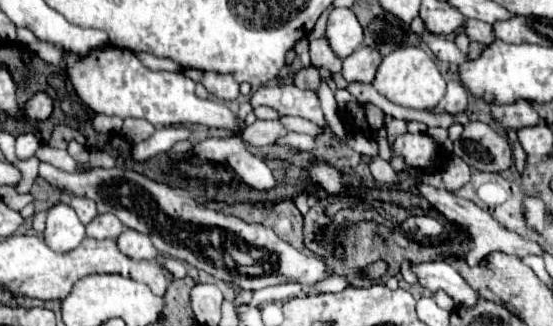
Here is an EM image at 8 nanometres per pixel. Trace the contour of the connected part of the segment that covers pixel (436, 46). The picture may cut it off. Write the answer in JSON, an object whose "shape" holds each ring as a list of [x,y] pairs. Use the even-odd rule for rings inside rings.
{"shape":[[[427,28],[421,32],[421,40],[431,48],[431,52],[443,60],[443,62],[455,62],[455,64],[463,64],[465,56],[457,50],[457,46],[453,42],[449,42],[447,38],[443,36],[435,36],[431,34]]]}

